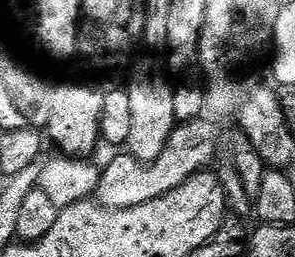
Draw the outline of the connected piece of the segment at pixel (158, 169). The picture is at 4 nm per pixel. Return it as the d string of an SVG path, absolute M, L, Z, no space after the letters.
M196 121L176 126L169 137L161 157L157 161L142 165L132 155L119 153L116 159L102 164L99 172L99 184L93 199L99 206L109 211L124 211L145 205L149 201L161 198L165 193L177 189L189 177L206 172L215 159L215 150L219 147L219 131L208 121Z

